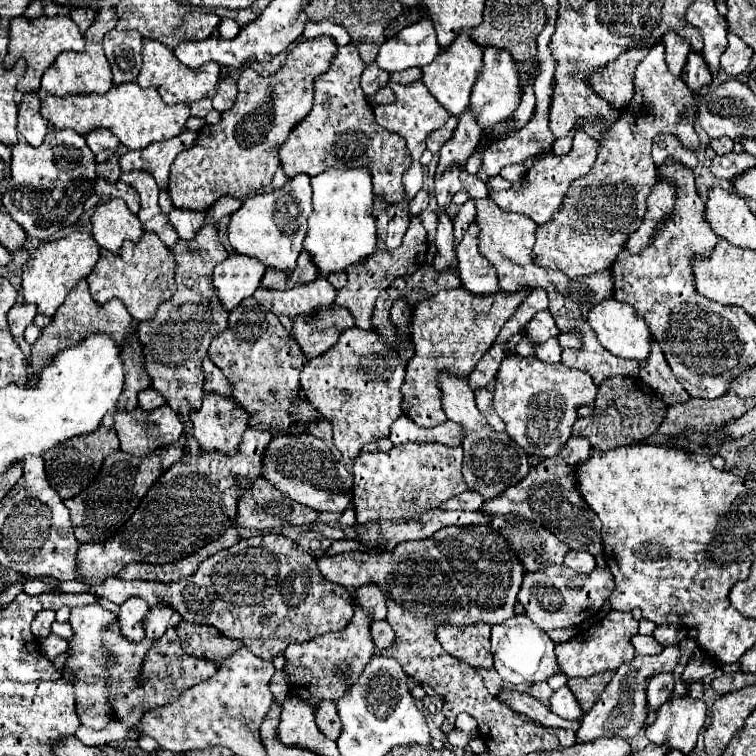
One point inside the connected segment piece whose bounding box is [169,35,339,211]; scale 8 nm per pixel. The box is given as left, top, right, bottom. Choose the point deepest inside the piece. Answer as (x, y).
(240, 154)

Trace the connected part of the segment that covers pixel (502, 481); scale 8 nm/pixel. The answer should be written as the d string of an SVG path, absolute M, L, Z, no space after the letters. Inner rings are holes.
M439 371L437 385L441 389L441 401L447 419L461 423L465 427L461 445L465 451L465 461L463 461L465 483L477 493L481 493L485 499L501 495L507 487L519 483L529 473L529 457L523 451L523 447L519 447L507 433L495 433L487 427L487 419L479 413L475 405L475 395L467 377L459 377L451 371Z

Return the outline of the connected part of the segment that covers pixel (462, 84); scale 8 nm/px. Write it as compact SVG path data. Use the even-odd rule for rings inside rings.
M461 31L453 43L443 49L435 61L427 67L423 67L423 77L421 81L427 85L427 89L431 91L431 95L451 113L451 115L461 115L467 105L469 105L469 95L471 95L471 87L473 83L477 81L477 75L481 71L481 57L483 57L483 51L481 47L469 37L469 31Z

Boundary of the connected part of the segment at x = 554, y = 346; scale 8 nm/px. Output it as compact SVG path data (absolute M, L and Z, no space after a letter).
M557 337L549 339L543 345L537 347L535 355L541 359L541 361L547 361L547 363L557 363L561 360L561 345Z

